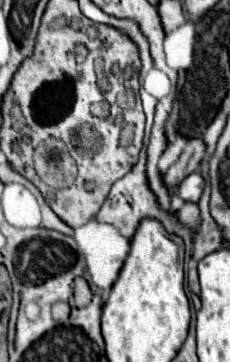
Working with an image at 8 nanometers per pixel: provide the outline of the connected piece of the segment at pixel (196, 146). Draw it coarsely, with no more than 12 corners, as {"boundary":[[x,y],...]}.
{"boundary":[[189,139],[179,159],[167,169],[165,183],[175,191],[199,167],[207,145]]}

